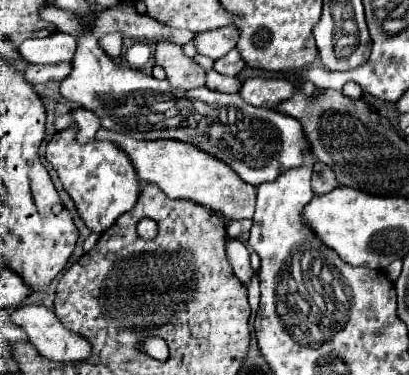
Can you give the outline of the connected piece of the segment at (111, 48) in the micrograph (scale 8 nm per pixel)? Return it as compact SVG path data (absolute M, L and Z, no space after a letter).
M111 32L99 39L101 49L109 55L109 57L119 57L121 53L121 33Z

